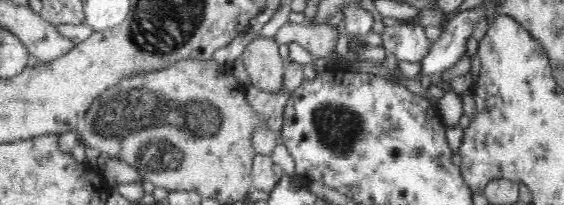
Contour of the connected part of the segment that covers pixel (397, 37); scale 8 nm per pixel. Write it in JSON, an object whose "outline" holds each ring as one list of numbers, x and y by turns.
{"outline":[[402,22,386,26,381,33,382,46,394,54,398,61,420,62,431,48,430,40,425,36,422,26]]}

